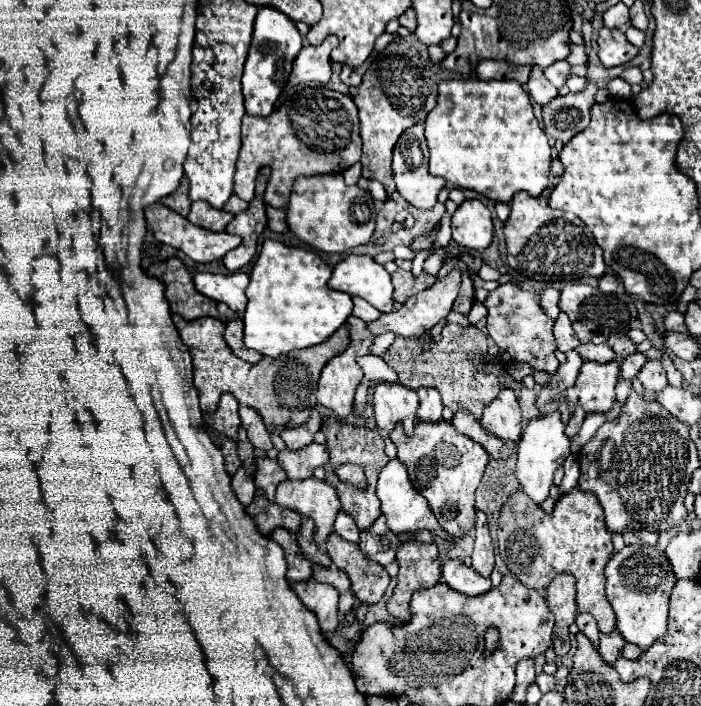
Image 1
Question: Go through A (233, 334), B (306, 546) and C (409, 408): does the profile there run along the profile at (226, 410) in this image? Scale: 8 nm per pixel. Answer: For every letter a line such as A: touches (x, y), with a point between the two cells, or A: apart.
A: apart
B: apart
C: apart

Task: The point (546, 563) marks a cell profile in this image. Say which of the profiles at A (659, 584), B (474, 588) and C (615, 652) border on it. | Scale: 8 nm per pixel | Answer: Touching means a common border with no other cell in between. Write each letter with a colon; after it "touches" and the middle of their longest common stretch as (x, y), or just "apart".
A: touches (605, 592)
B: apart
C: touches (608, 633)

